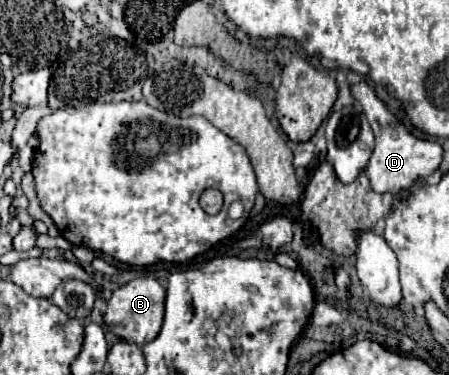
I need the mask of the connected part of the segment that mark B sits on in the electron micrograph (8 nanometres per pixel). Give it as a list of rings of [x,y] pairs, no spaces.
[[[141,277],[141,279],[129,281],[127,285],[113,291],[111,299],[107,301],[105,323],[117,337],[121,337],[129,343],[145,345],[157,337],[157,333],[163,325],[163,309],[165,309],[165,287],[155,279]]]

